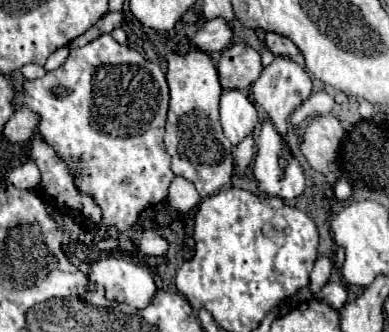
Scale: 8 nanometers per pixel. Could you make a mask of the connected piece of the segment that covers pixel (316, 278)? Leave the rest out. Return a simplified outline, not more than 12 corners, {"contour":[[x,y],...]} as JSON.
{"contour":[[319,256],[311,272],[311,284],[293,296],[293,302],[311,300],[329,280],[333,262]]}

